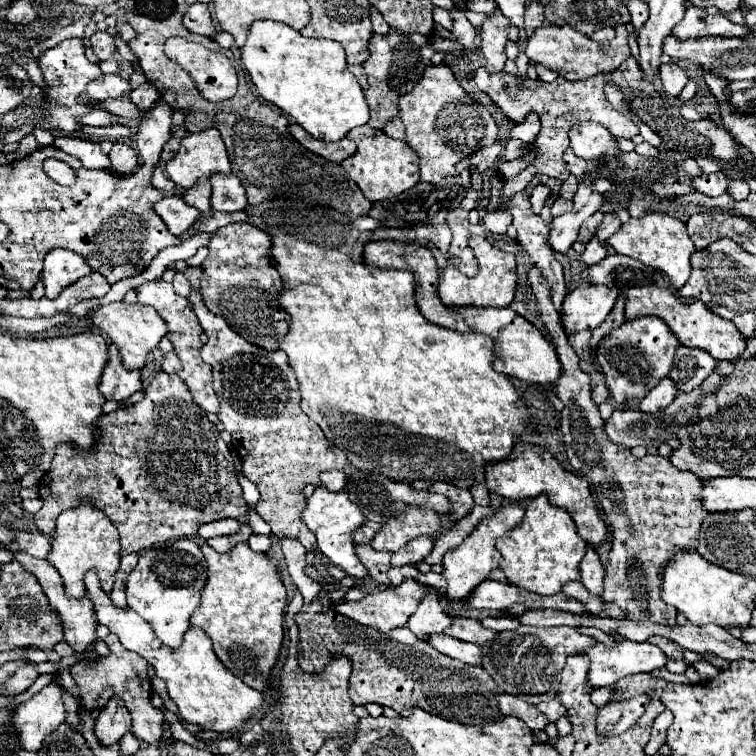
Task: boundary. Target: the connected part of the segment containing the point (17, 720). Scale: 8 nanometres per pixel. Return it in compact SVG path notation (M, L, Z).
M46 685L30 701L20 703L12 711L12 727L16 729L24 751L38 751L46 735L64 723L64 703L60 693L60 685Z

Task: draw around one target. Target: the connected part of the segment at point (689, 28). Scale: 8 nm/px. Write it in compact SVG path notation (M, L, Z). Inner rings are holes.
M690 5L686 9L684 19L674 27L672 35L680 39L692 39L692 37L744 37L750 33L748 25L738 25L726 19L724 15L708 15L700 7Z

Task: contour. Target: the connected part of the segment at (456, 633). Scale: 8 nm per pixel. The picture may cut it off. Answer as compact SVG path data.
M454 617L454 623L446 631L450 637L456 637L460 641L476 643L476 645L486 645L488 641L496 639L494 629L486 629L476 617Z

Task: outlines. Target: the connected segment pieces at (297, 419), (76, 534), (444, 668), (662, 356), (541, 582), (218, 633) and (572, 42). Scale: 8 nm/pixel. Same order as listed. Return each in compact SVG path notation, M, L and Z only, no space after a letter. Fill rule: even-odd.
M192 289L192 293L190 293L190 303L192 303L192 309L194 309L194 313L196 313L196 317L198 317L200 325L202 325L202 329L204 329L206 335L208 335L206 345L202 345L202 359L204 359L204 363L208 363L208 365L212 367L212 371L214 371L214 391L216 391L216 395L218 395L218 399L220 399L218 419L220 419L220 423L224 425L224 429L232 435L232 445L234 445L236 453L238 453L240 459L242 459L242 473L244 473L244 475L258 487L258 491L260 491L260 509L256 507L256 511L260 511L260 516L267 523L270 523L272 533L274 533L278 539L282 539L282 537L292 537L292 539L298 539L306 549L316 551L316 537L314 537L314 535L310 537L310 531L308 531L308 527L304 525L304 521L302 521L301 518L301 513L305 509L307 502L306 495L304 495L304 487L306 487L308 483L320 487L320 485L322 485L320 473L330 471L330 469L338 469L338 471L344 469L344 465L346 465L346 455L344 455L344 453L338 453L338 449L332 447L332 445L328 443L328 439L324 437L322 429L320 429L320 427L318 427L318 425L316 425L316 423L300 409L300 391L298 391L298 383L296 383L296 377L294 377L294 373L292 373L292 367L288 365L288 357L286 357L286 353L284 353L282 349L278 349L278 351L266 351L266 349L260 349L258 345L252 345L252 343L248 343L246 339L242 339L238 333L234 333L234 331L228 327L228 323L226 323L224 319L214 317L214 315L204 307L200 293L194 291L194 289Z
M84 501L78 507L62 511L58 515L56 533L52 535L50 541L52 541L52 551L48 555L48 561L58 569L60 577L64 579L64 591L68 597L74 597L74 599L86 597L84 575L90 569L96 569L102 589L106 593L112 591L114 575L118 571L118 561L120 561L120 537L112 521L100 509Z
M312 601L302 607L296 615L300 629L300 643L304 649L304 659L300 669L304 673L320 673L328 661L344 655L352 661L352 683L350 699L356 705L380 703L382 707L396 709L402 717L408 717L414 707L422 707L444 719L470 725L486 725L500 721L506 715L522 719L532 731L544 729L548 719L530 703L522 701L516 695L508 695L494 687L492 677L480 667L464 665L452 657L430 657L426 641L420 641L408 627L394 629L392 633L380 633L374 629L364 629L352 619L336 613L336 603L332 601Z
M638 317L612 329L598 345L596 359L606 377L606 387L618 405L640 401L672 367L678 339L658 317Z
M546 495L528 501L522 525L512 529L506 539L498 539L496 549L502 553L500 569L508 577L508 583L526 591L554 595L560 593L566 583L582 581L580 561L586 555L586 541L578 537L570 513L550 505Z
M248 543L236 545L230 553L218 553L210 545L200 547L208 561L208 583L202 591L202 603L192 613L190 625L200 627L214 645L218 659L248 687L266 693L270 673L278 661L284 639L286 587L278 569L264 553L256 553Z
M544 25L528 37L526 55L532 63L540 63L568 81L582 81L600 73L612 73L630 57L628 31L626 25L616 25L616 37L608 43L598 43L584 33L578 33L570 25Z

